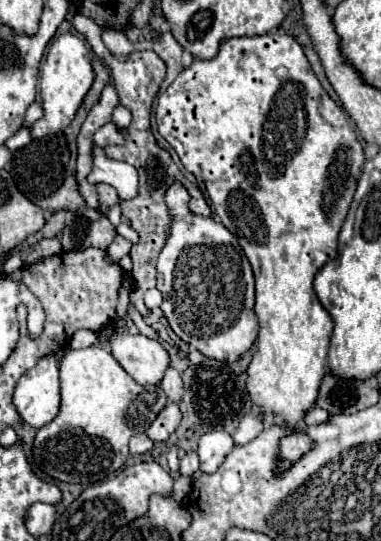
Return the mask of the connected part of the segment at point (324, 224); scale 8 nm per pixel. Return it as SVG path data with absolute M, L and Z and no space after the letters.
M265 33L265 35L255 35L255 37L231 37L225 39L219 47L219 53L209 59L195 59L189 67L185 67L177 79L167 87L167 91L159 97L157 101L157 127L159 133L167 139L167 143L177 151L177 155L181 157L183 165L187 171L191 171L195 177L201 177L207 189L207 195L215 207L215 213L219 215L221 223L237 237L243 253L247 255L251 267L253 267L253 275L255 275L255 289L257 289L257 301L255 301L255 313L259 319L259 337L255 343L255 353L253 359L247 367L247 391L251 395L251 403L255 407L259 407L261 415L273 415L273 417L281 417L283 419L283 427L289 429L289 435L283 437L279 441L279 449L277 449L277 473L285 473L293 463L297 463L307 451L311 451L313 441L309 439L309 435L299 431L299 425L303 423L303 417L309 409L315 407L317 395L319 395L319 385L327 373L327 351L329 351L329 341L331 341L331 333L333 333L333 319L331 315L323 309L323 305L319 303L315 291L313 291L313 279L315 273L329 261L335 259L337 255L337 237L339 237L339 229L345 221L347 209L351 205L353 193L357 189L357 179L361 173L361 165L363 165L363 143L357 137L357 131L353 125L349 125L349 117L347 113L335 105L335 101L331 101L329 95L325 95L319 79L315 79L313 71L309 69L309 61L301 49L301 45L287 33Z

